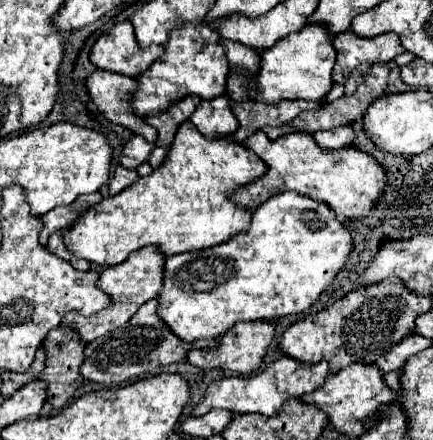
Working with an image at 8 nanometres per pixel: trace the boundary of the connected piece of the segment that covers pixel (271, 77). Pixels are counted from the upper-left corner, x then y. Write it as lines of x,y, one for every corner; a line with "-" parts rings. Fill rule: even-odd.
308,24
300,32
280,40
280,44
274,44
272,48
262,50
262,64
254,78
248,78
246,72
232,72
228,76
226,94
236,100
250,98
250,100
262,100
268,104
274,104
280,100
324,100
324,96
332,88
334,62
336,62
336,48
332,44
332,36
330,36
326,24

